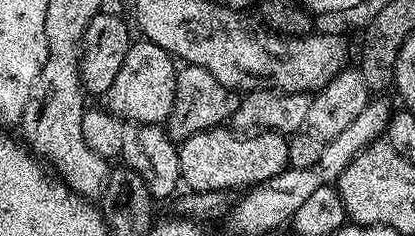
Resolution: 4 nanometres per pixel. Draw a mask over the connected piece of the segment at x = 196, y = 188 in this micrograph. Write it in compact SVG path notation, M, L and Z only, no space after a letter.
M227 126L201 130L178 145L179 179L193 192L230 192L263 184L289 167L287 141L281 132L236 134Z

